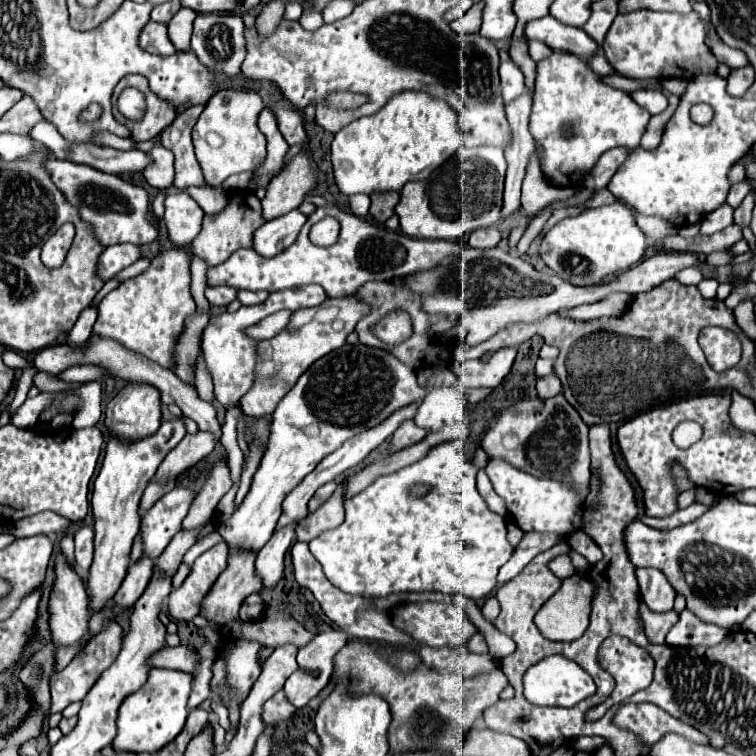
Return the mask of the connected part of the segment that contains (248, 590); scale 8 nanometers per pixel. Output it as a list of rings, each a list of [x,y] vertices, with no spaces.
[[[233,547],[233,551],[229,551],[229,565],[227,569],[221,573],[221,577],[215,581],[213,589],[209,591],[209,597],[205,597],[203,607],[201,607],[201,615],[205,615],[207,619],[215,621],[217,625],[225,625],[229,621],[235,621],[239,617],[239,607],[241,603],[251,595],[261,591],[263,583],[261,577],[255,573],[255,559],[257,553],[249,551],[249,549],[239,549]]]

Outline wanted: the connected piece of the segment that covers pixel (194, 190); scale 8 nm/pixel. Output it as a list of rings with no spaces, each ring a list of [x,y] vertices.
[[[203,185],[203,187],[189,187],[187,193],[199,203],[199,207],[207,213],[207,215],[213,215],[213,213],[219,213],[227,207],[229,199],[227,199],[227,193],[221,189],[221,187],[209,187],[209,185]]]

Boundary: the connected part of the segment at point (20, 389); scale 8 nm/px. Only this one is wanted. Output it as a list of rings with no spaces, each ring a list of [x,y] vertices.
[[[31,363],[21,371],[21,377],[19,377],[17,387],[15,387],[15,397],[13,397],[13,401],[11,401],[11,413],[13,413],[13,409],[17,409],[17,405],[21,405],[21,401],[27,399],[27,393],[29,393],[29,389],[31,389],[31,385],[33,385],[35,373],[37,373],[37,369],[35,369],[35,365],[31,365]]]

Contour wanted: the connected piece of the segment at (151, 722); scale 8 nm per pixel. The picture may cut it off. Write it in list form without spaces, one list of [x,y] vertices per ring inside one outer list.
[[[151,669],[147,683],[125,697],[119,707],[117,735],[113,739],[115,753],[157,753],[171,743],[183,729],[187,719],[187,697],[191,691],[189,673],[173,669]]]

